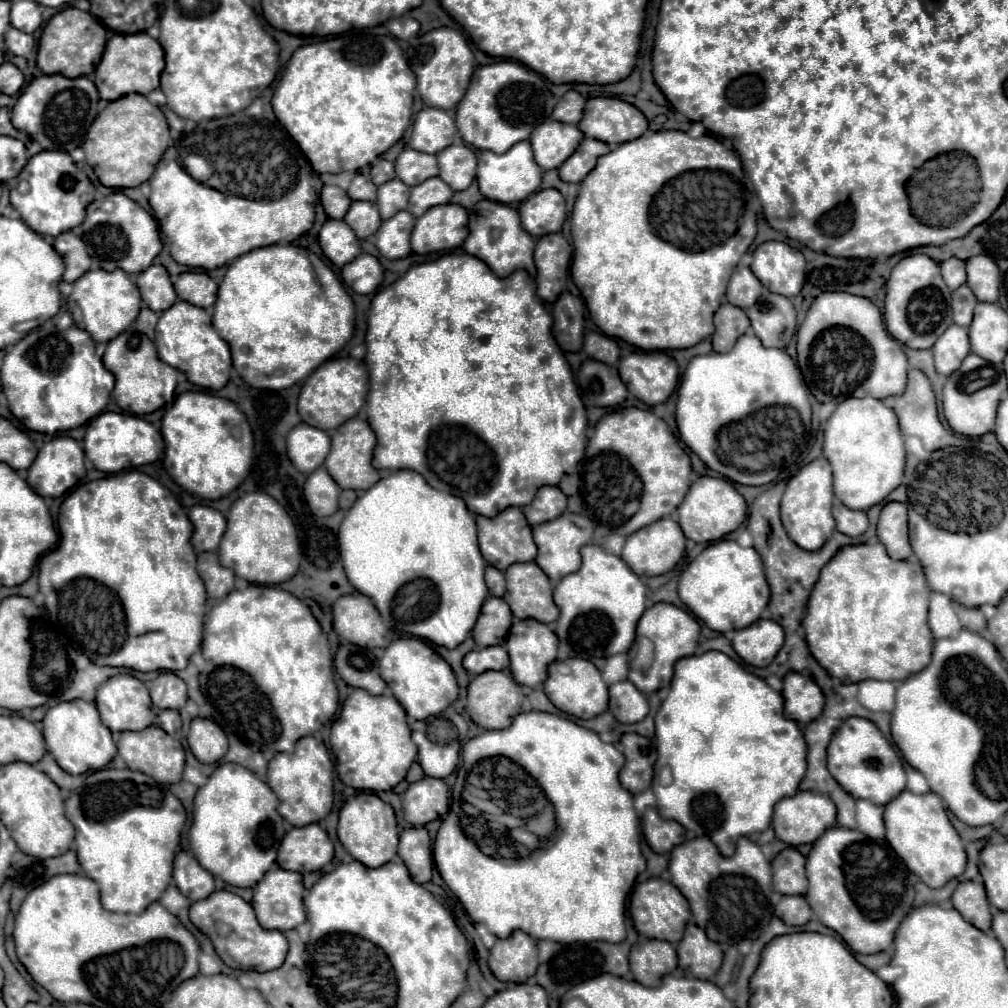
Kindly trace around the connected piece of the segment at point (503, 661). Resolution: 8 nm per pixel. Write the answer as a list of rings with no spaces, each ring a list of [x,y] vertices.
[[[501,646],[471,650],[463,658],[463,668],[473,676],[483,674],[487,670],[507,670],[509,668],[509,656]]]

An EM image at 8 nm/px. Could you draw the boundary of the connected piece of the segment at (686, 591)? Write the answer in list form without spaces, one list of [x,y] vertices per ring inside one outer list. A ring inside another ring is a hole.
[[[719,540],[717,544],[707,546],[683,570],[679,578],[679,598],[711,630],[729,632],[747,628],[747,624],[761,618],[761,612],[769,602],[763,560],[755,548],[743,548],[733,540]]]

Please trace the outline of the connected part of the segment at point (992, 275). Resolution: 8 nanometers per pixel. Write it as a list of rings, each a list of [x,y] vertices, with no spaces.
[[[973,256],[967,260],[967,286],[975,292],[979,302],[997,302],[999,296],[999,268],[989,256]]]

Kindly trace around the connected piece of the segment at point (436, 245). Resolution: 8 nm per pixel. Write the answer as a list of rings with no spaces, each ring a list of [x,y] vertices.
[[[443,204],[429,208],[415,222],[411,234],[413,252],[431,254],[459,248],[467,238],[467,222],[467,210],[459,204]]]

